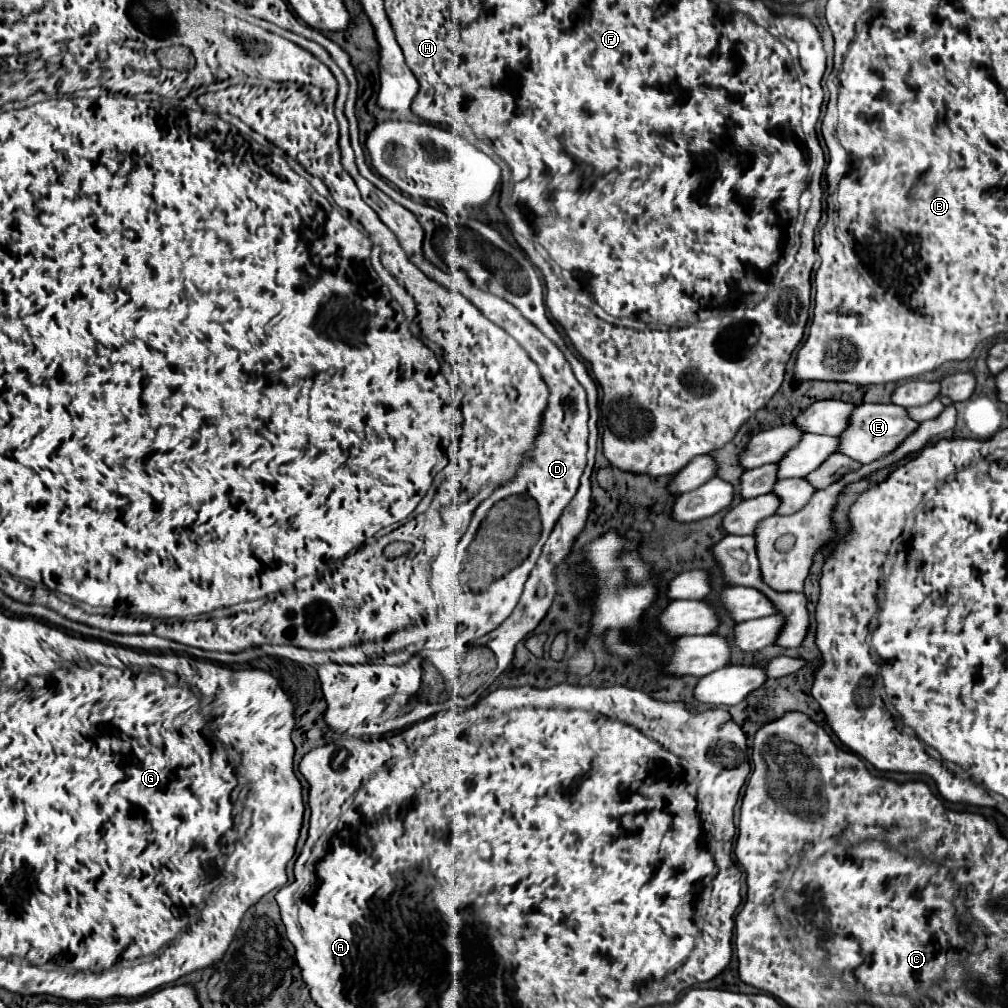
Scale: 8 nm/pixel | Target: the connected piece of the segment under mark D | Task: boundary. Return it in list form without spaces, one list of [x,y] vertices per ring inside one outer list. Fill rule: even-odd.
[[[249,17],[251,23],[277,33],[293,43],[297,43],[299,47],[311,51],[317,59],[321,59],[337,77],[339,81],[339,95],[337,95],[337,103],[335,103],[335,117],[339,121],[339,147],[341,147],[341,163],[345,165],[345,169],[349,171],[349,175],[355,179],[363,201],[379,215],[379,219],[397,235],[401,247],[405,249],[407,257],[433,281],[441,283],[443,287],[447,287],[449,291],[461,293],[463,297],[467,297],[487,319],[491,319],[495,325],[499,325],[501,329],[505,329],[525,351],[527,355],[535,361],[535,365],[539,367],[539,373],[545,381],[545,385],[549,387],[549,401],[547,407],[541,415],[539,427],[537,427],[537,439],[533,441],[533,447],[529,451],[529,455],[525,455],[527,459],[521,461],[519,469],[515,471],[515,475],[505,481],[501,487],[497,487],[485,501],[479,503],[479,507],[473,513],[473,519],[465,531],[465,535],[461,537],[459,545],[457,545],[457,559],[461,569],[467,569],[463,573],[471,573],[477,577],[485,577],[485,579],[495,579],[489,587],[485,587],[483,591],[467,591],[467,587],[463,587],[463,583],[457,581],[457,603],[455,603],[455,611],[453,611],[453,621],[451,621],[451,637],[457,645],[467,645],[469,641],[487,635],[489,631],[493,631],[495,627],[499,627],[513,611],[513,607],[519,601],[519,595],[523,591],[523,585],[529,577],[529,571],[535,567],[535,561],[541,553],[543,543],[547,541],[555,521],[559,519],[559,515],[563,513],[563,509],[567,507],[567,503],[571,501],[571,497],[575,495],[577,487],[579,487],[579,477],[583,475],[585,463],[587,463],[587,419],[589,419],[589,409],[587,409],[587,397],[585,397],[585,389],[577,383],[569,361],[563,357],[563,353],[559,351],[559,347],[547,339],[533,323],[529,323],[511,303],[507,303],[505,299],[479,289],[469,275],[463,273],[447,273],[443,269],[439,269],[437,265],[429,263],[423,255],[423,229],[417,221],[417,217],[405,209],[403,205],[395,203],[389,195],[385,195],[381,189],[377,189],[371,181],[367,181],[357,165],[355,165],[355,155],[349,143],[349,125],[347,125],[347,117],[343,113],[343,105],[347,101],[347,93],[349,93],[349,81],[345,77],[345,73],[339,69],[339,65],[331,59],[331,55],[315,41],[305,39],[301,35],[295,35],[287,29],[275,27],[269,21],[263,19],[255,19]],[[521,499],[533,499],[537,503],[537,507],[519,507]]]

